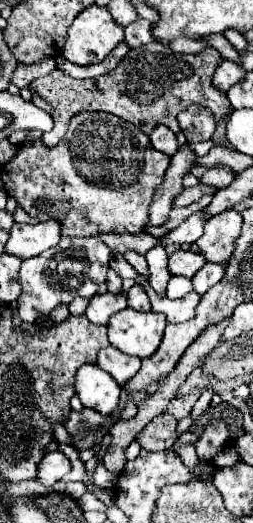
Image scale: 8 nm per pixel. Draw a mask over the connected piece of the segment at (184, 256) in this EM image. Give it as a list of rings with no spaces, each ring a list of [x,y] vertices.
[[[176,251],[168,257],[168,271],[172,277],[182,275],[192,279],[194,273],[204,265],[206,261],[202,259],[200,253],[192,253],[192,251]]]

